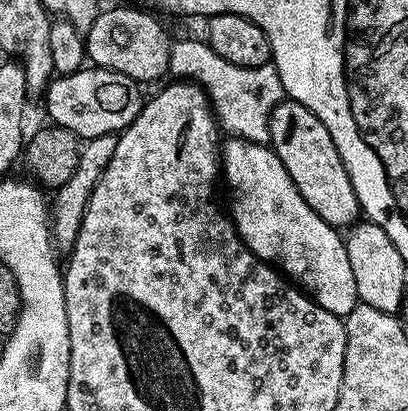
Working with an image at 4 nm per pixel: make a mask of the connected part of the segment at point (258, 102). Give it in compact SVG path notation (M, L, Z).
M177 38L172 44L167 74L176 81L199 83L208 94L208 102L225 132L255 143L269 142L268 126L272 111L285 98L280 75L271 62L261 67L239 67L226 61L226 57L218 57L203 38Z

